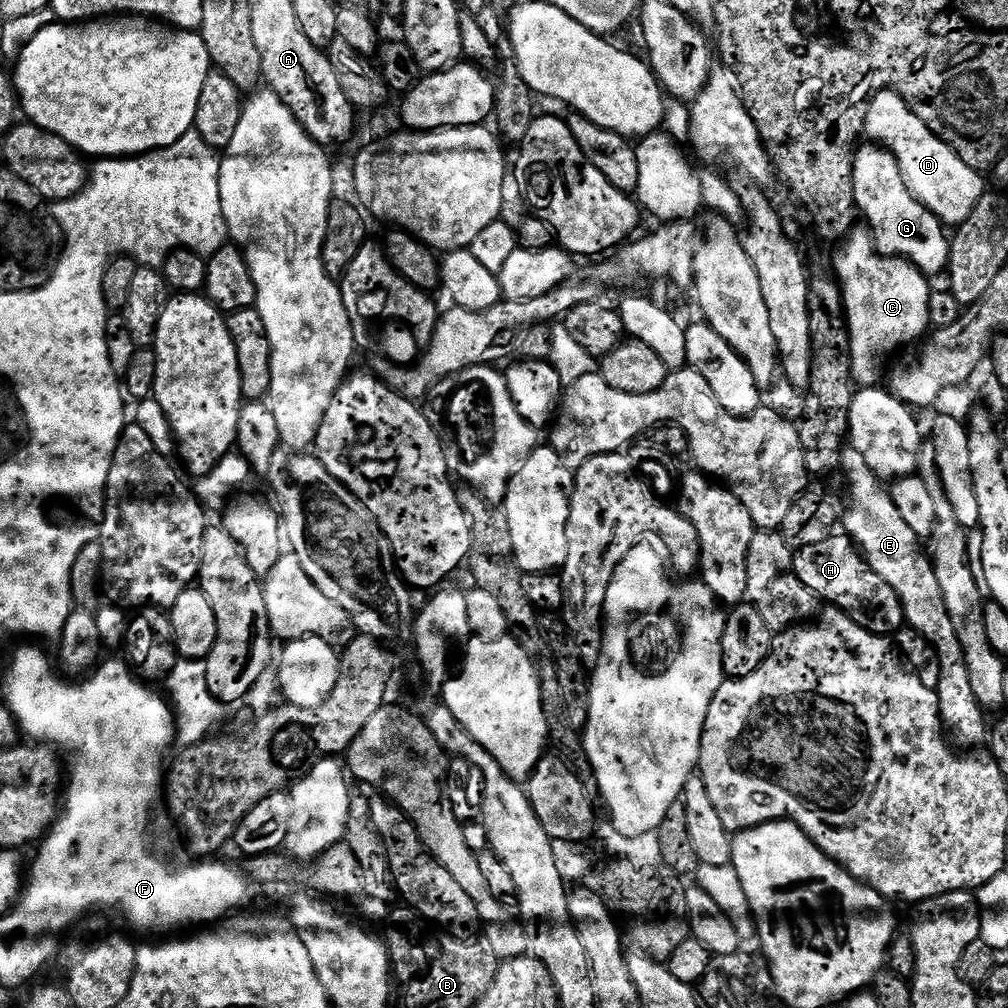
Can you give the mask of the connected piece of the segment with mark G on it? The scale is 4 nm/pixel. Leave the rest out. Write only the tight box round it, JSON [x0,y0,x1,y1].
[852,144,951,275]

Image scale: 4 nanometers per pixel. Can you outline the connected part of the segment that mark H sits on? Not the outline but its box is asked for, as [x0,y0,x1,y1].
[792,534,906,637]

